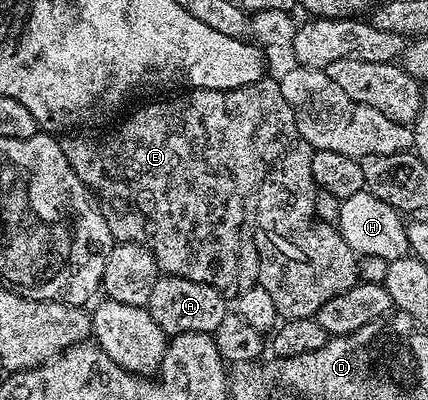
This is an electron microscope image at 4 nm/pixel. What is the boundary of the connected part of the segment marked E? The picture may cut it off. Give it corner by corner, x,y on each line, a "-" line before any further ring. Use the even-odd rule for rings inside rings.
265,76
259,78
254,84
246,84
242,88
230,88
229,90
197,90
188,88
183,91
177,98
168,98
165,102
152,102
156,100
148,100
145,106
140,106
121,126
116,126
113,130
108,130
105,134
96,134
93,138
72,138
76,136
64,136
59,139
62,152
66,152
66,160
70,160
70,168
74,168
74,172
78,176
78,180
82,180
82,184
88,187
95,203
99,206
102,216
106,220
106,224
110,228
113,239
117,243
121,242
139,242
145,249
149,250
156,261
157,271
163,272
165,275
173,278
185,278
186,280
194,280
198,284
210,284
216,290
225,296
235,296
240,291
250,288
251,286
261,286
266,288
266,292
270,292
270,296
274,296
274,304
278,308
281,319
289,318
315,318
316,313
320,311
322,306
328,300
334,300
334,296
338,296
355,286
358,281
358,255
355,250
350,248
350,244
346,244
346,240
340,234
336,226
326,224
318,215
316,215
316,191
318,189
314,180
314,172
312,171
313,148
302,136
302,132
298,132
298,124
294,120
294,112
290,108
290,104
286,104
286,96
282,96
282,88
279,81
275,77

